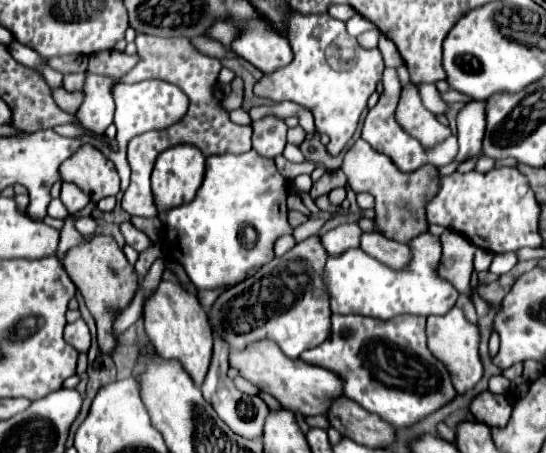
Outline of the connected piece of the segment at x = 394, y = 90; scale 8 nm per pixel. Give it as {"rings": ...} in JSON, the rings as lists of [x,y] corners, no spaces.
{"rings":[[[386,68],[384,76],[382,76],[382,86],[384,86],[384,94],[380,96],[378,104],[368,112],[366,120],[364,120],[364,128],[362,128],[362,138],[380,154],[388,156],[396,168],[400,168],[402,172],[414,172],[418,170],[418,140],[408,136],[394,120],[394,112],[396,112],[396,102],[400,98],[400,82],[396,76],[396,70]]]}

